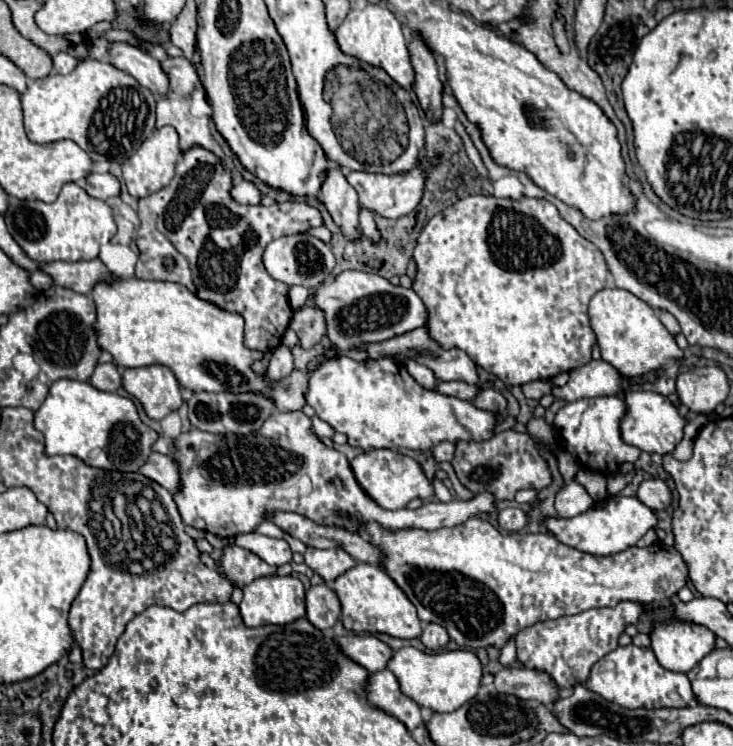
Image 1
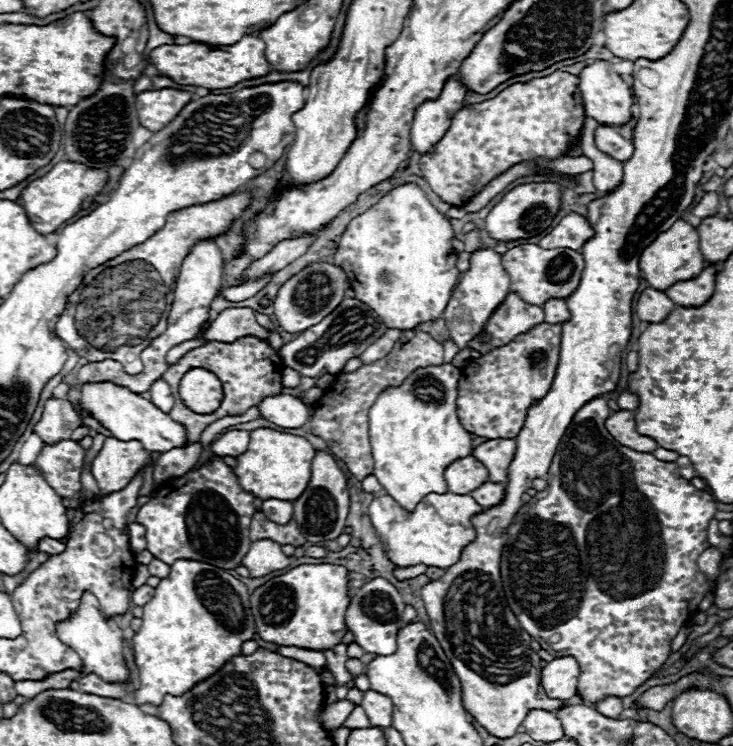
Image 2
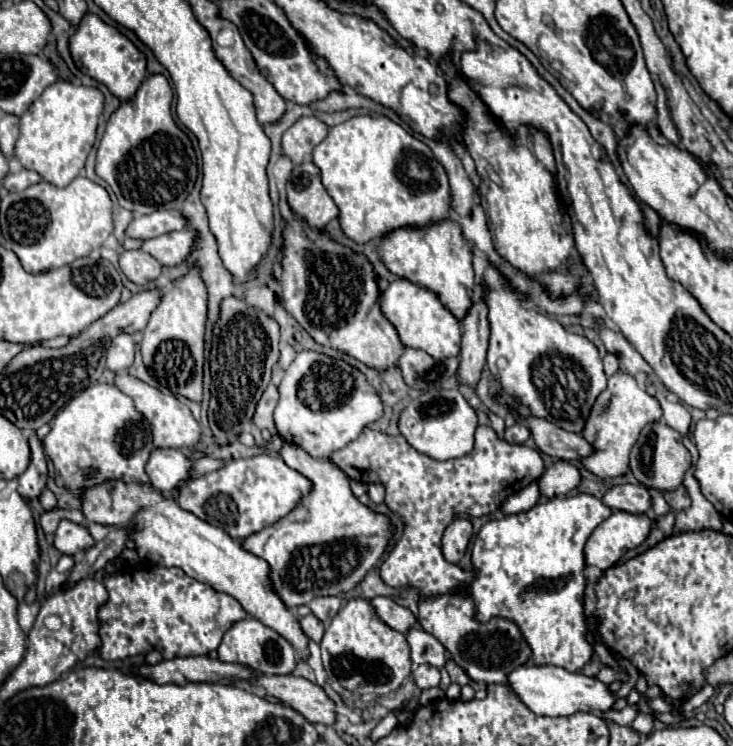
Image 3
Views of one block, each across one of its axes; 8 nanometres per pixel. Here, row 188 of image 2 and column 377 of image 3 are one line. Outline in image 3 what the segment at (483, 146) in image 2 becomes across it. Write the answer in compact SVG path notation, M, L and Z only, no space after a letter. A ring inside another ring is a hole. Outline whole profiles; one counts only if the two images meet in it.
M478 426L474 450L460 460L432 460L416 452L402 436L388 436L364 428L360 436L344 450L338 450L330 460L360 482L380 482L386 486L386 504L392 512L400 514L406 528L400 542L386 556L380 576L388 586L404 588L416 586L424 596L446 594L458 586L472 584L476 572L462 570L444 560L442 534L450 520L456 516L484 516L500 508L512 490L526 488L544 472L544 460L538 450L526 444L508 444L496 436L490 426Z

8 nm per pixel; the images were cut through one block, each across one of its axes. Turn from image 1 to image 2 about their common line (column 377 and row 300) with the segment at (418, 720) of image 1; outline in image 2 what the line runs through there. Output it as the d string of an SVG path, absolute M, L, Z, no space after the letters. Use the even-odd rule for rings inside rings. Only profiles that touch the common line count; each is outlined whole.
M708 266L696 278L674 282L666 290L668 298L672 298L672 302L678 306L702 306L714 294L716 270L716 266Z

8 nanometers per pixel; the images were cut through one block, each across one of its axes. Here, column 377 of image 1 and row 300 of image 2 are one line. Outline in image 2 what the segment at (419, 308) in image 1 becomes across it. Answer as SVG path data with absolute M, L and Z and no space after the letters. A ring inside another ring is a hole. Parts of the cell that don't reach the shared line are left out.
M314 262L280 286L274 298L274 314L286 332L302 332L328 316L346 298L346 288L350 288L350 282L340 266Z

